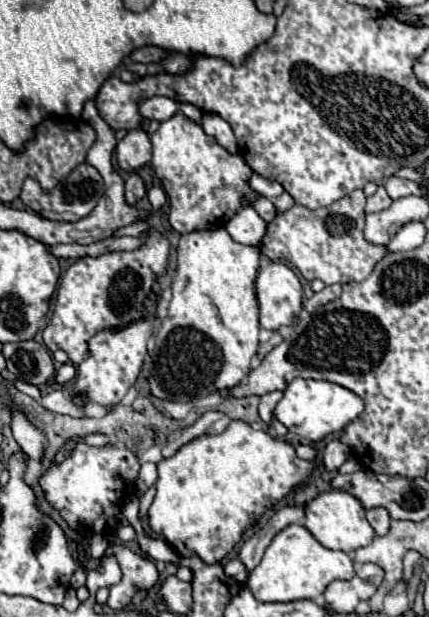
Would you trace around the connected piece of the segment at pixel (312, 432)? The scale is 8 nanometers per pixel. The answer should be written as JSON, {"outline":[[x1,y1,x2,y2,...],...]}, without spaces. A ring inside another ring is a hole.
{"outline":[[295,378,287,390,281,402,275,408,275,418,289,428,289,432,307,438,307,440,323,440,325,436,333,432,341,432,351,420,355,420,363,412,363,400,353,394,351,390,325,382,325,380,305,380,305,378]]}

